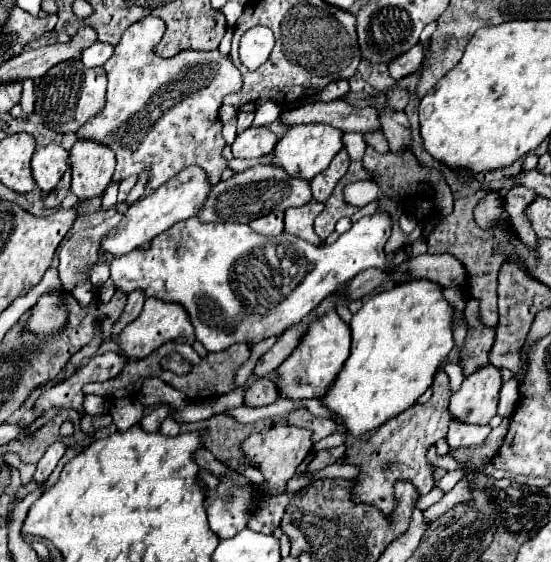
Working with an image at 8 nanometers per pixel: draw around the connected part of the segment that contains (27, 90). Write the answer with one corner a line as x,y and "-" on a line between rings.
28,80
28,82
22,82
22,86
24,86
24,90
22,90
20,104
22,104
24,116
28,116
34,110
34,82

